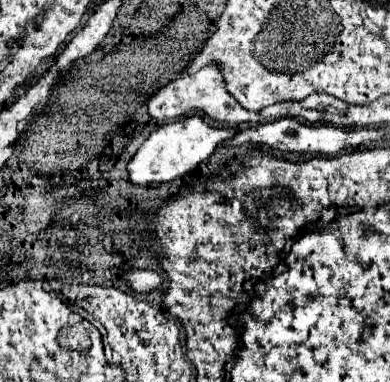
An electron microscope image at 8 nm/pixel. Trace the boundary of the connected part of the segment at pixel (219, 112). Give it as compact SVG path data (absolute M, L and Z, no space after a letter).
M207 65L201 71L197 71L195 75L183 75L181 79L171 81L169 85L165 85L159 93L155 93L149 99L147 107L149 107L149 115L157 121L173 121L173 119L185 117L191 111L203 111L213 121L219 121L225 125L239 125L241 119L249 121L249 117L247 117L249 113L227 93L223 75L215 65Z

